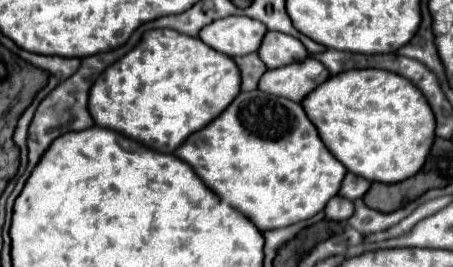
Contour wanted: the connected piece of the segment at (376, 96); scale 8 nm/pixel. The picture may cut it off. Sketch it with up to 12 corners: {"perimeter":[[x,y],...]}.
{"perimeter":[[348,70],[302,106],[370,182],[424,166],[428,100],[388,70]]}

